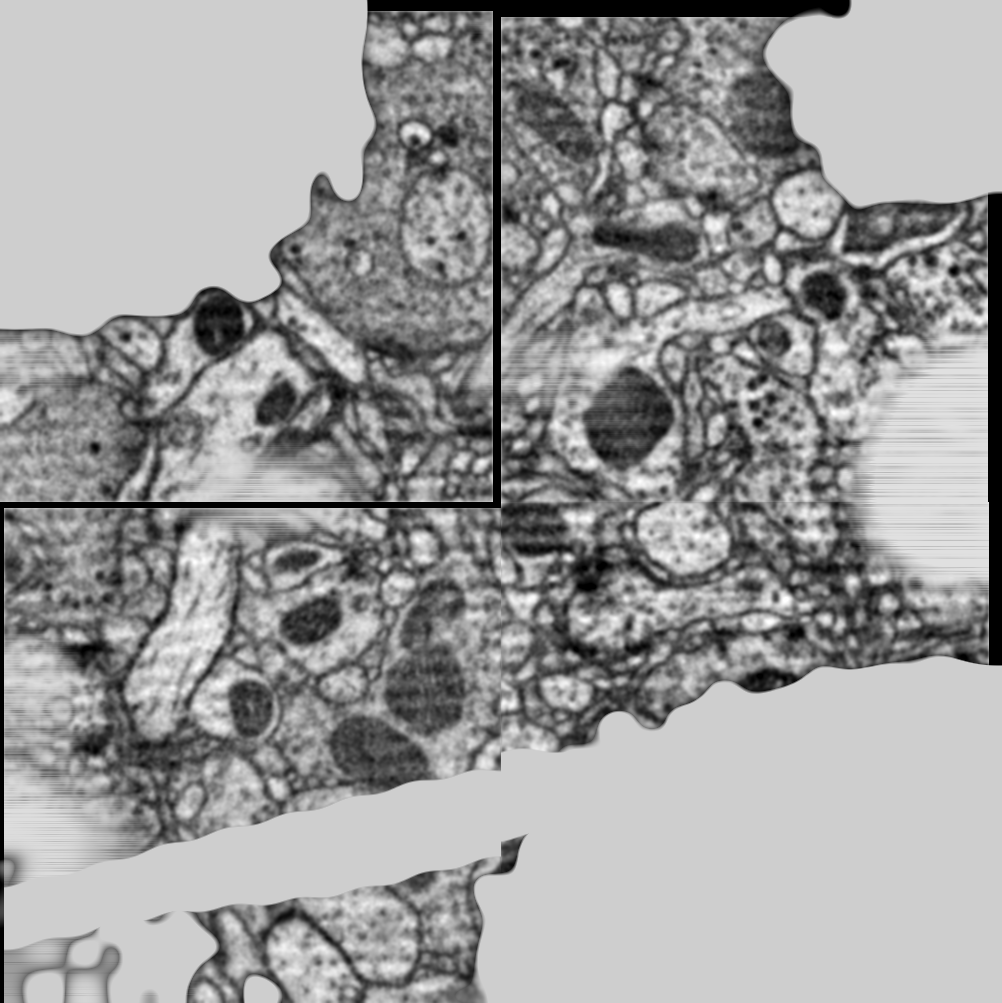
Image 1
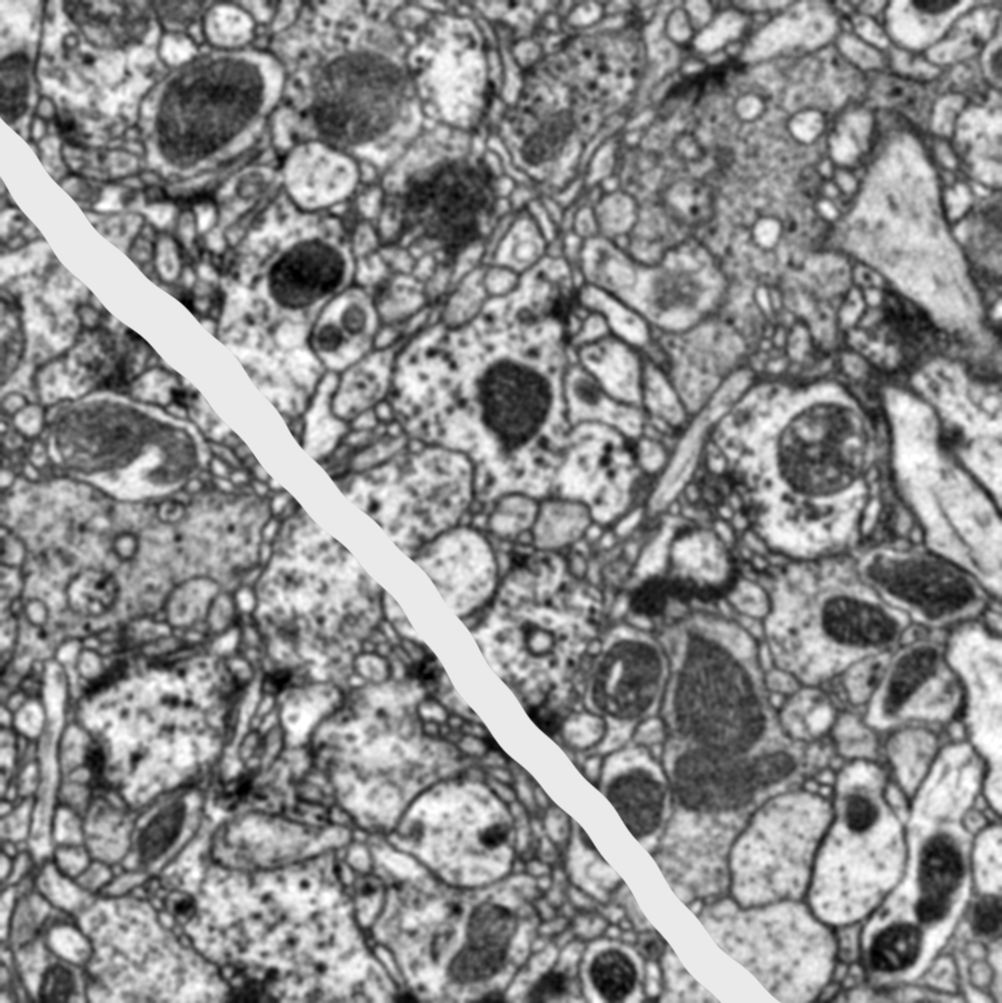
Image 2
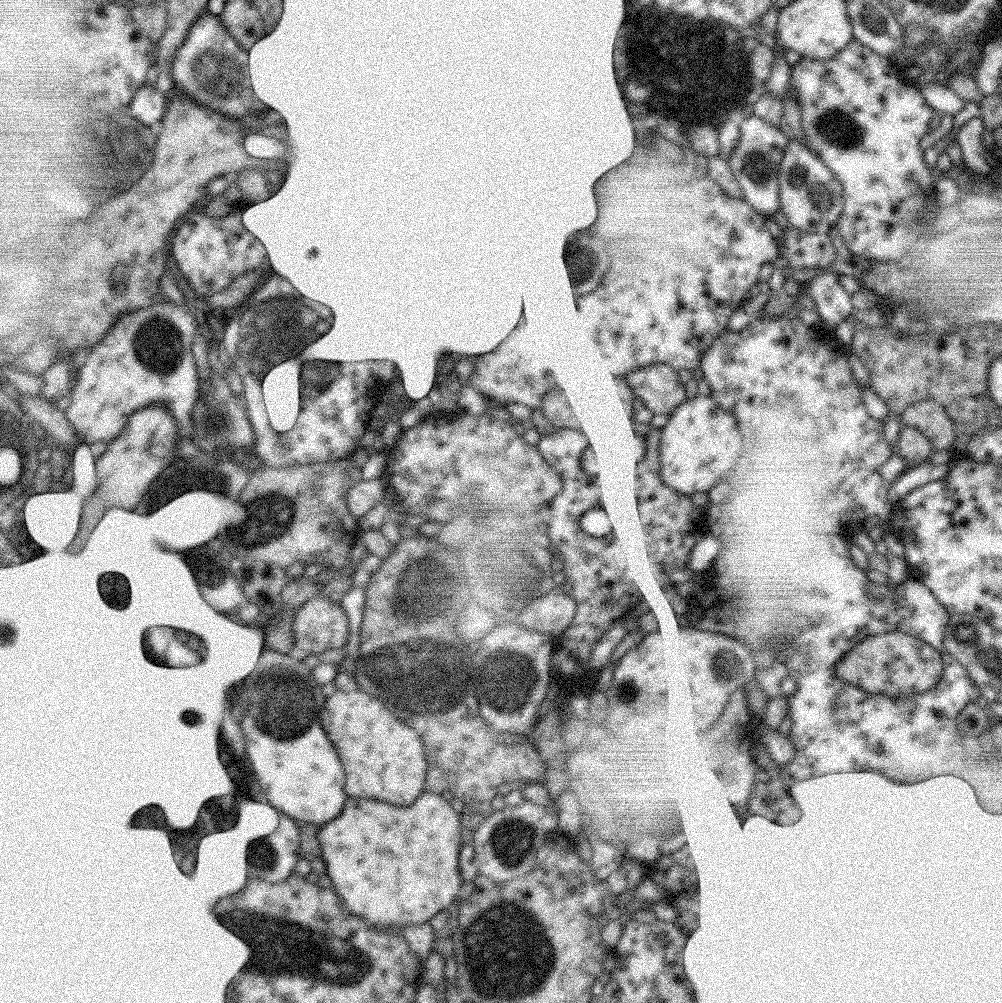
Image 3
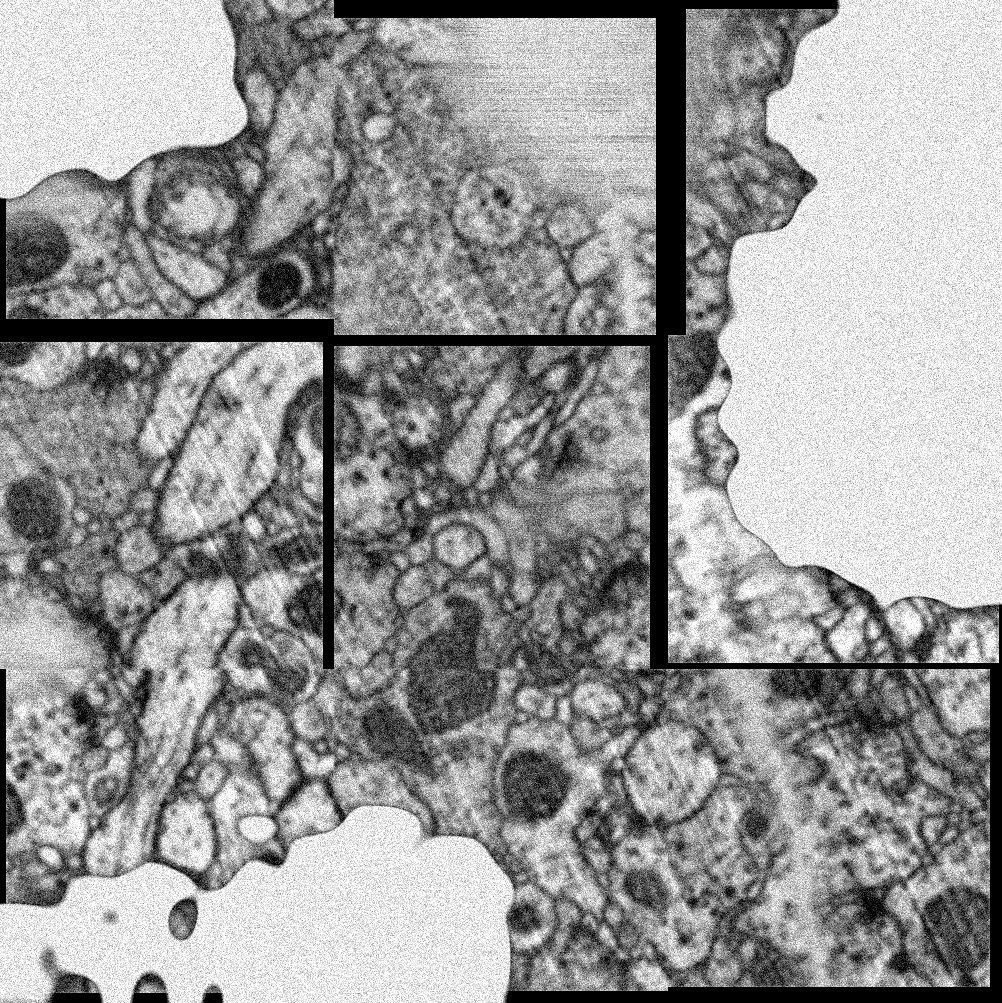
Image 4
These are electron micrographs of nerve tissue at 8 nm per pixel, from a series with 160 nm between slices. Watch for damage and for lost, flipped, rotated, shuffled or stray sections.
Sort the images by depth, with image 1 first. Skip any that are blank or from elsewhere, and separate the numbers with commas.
1, 4, 2, 3

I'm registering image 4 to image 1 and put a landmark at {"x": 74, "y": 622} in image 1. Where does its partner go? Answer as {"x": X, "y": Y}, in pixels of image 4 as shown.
{"x": 93, "y": 581}

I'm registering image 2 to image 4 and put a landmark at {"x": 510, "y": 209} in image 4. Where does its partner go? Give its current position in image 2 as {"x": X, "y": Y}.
{"x": 673, "y": 205}

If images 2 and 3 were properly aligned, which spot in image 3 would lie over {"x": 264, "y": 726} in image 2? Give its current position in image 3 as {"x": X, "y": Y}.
{"x": 871, "y": 554}

